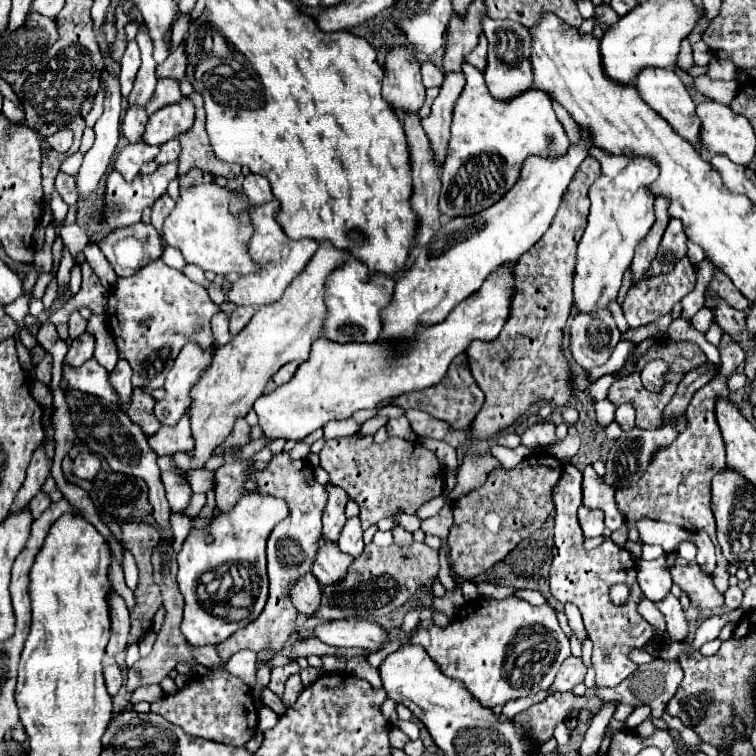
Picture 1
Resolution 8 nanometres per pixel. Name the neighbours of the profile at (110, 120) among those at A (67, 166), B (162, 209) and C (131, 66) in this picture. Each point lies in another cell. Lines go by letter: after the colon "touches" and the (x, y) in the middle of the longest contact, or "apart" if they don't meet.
A: touches (80, 165)
B: apart
C: touches (119, 86)

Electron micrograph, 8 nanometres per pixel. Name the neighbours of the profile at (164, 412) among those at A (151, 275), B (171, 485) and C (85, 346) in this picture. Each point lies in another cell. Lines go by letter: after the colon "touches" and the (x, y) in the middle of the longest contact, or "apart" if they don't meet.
A: touches (180, 351)
B: apart
C: apart

